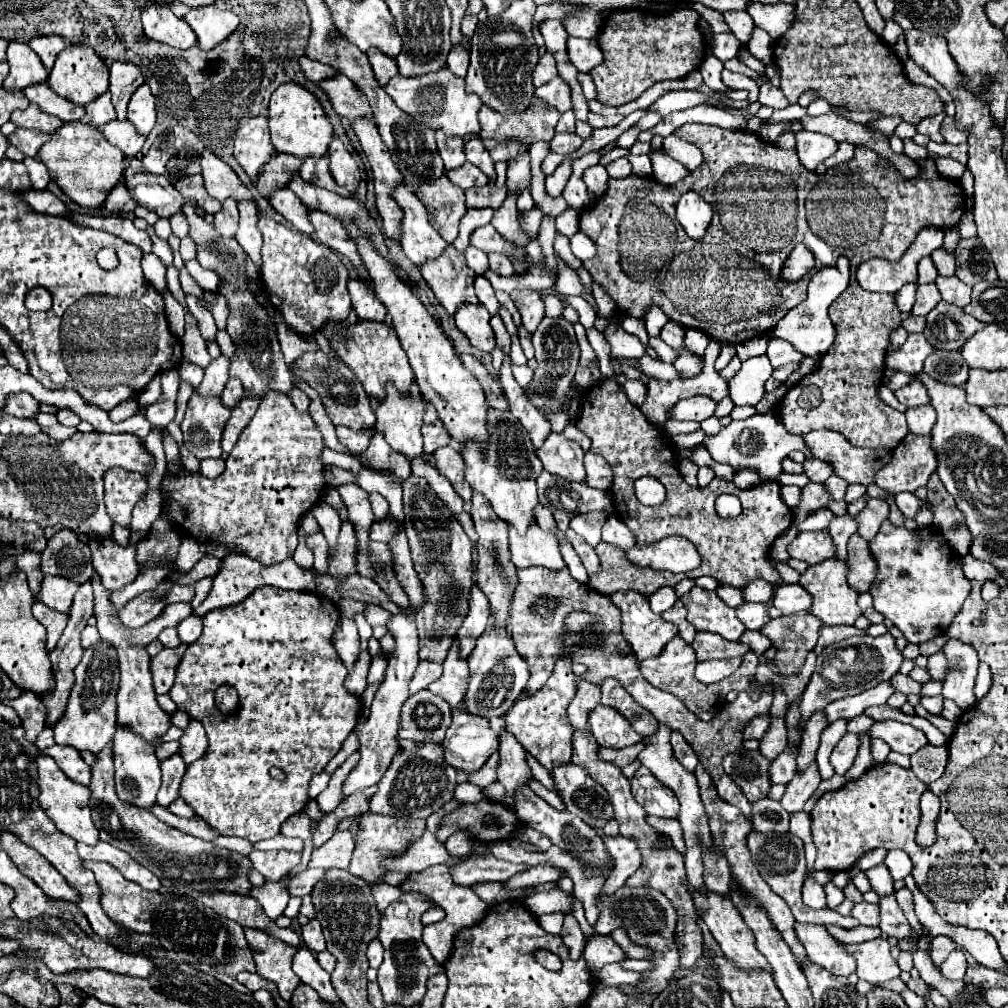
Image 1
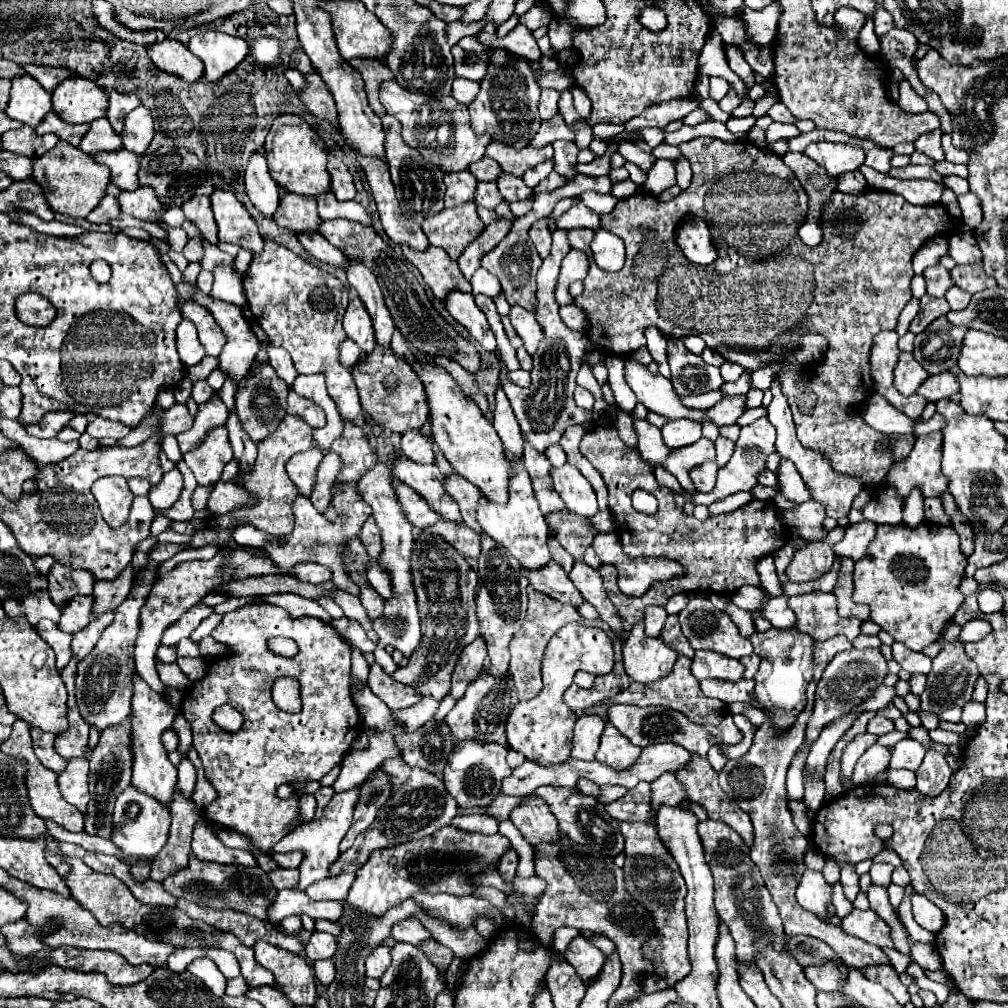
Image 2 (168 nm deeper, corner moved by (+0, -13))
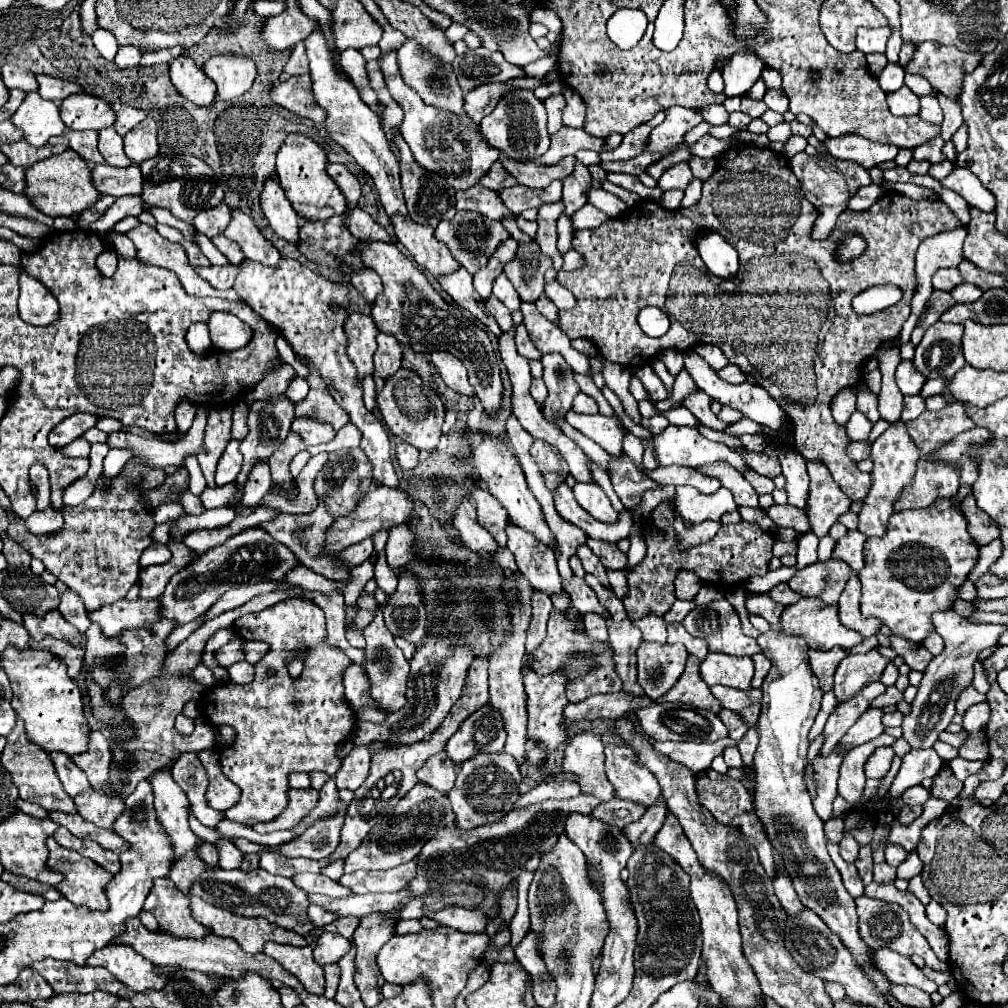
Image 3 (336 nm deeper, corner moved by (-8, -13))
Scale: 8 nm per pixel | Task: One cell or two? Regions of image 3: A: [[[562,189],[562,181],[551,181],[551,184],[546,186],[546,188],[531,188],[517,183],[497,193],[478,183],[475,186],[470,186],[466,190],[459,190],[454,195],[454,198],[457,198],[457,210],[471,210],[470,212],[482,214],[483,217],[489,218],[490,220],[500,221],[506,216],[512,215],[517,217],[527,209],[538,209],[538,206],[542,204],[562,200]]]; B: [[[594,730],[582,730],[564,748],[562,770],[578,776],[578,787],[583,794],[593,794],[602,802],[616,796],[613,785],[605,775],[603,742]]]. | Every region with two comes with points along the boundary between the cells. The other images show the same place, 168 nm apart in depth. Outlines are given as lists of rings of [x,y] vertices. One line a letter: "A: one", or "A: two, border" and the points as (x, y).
A: two, border (498, 192), (498, 197), (510, 214)
B: one

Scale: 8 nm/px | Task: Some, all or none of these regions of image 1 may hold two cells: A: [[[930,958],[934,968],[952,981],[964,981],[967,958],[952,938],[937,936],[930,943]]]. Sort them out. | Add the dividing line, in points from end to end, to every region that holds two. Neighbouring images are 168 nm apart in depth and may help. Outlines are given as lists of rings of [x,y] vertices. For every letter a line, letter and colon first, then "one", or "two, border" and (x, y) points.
A: two, border (960, 949), (953, 950), (942, 962), (939, 970)

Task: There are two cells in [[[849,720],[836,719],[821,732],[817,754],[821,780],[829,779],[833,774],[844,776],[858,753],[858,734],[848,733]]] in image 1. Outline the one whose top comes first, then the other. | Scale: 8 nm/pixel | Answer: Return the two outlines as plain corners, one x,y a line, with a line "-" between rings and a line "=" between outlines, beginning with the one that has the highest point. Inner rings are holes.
839,718
827,724
827,728
821,732
820,747
818,747
817,762
820,770
821,780
829,779
834,774
833,767
829,763
829,756
837,745
837,742
846,735
847,724
850,719
=
846,733
829,756
829,763
833,767
834,774
844,776
850,769
855,756
858,753
858,734

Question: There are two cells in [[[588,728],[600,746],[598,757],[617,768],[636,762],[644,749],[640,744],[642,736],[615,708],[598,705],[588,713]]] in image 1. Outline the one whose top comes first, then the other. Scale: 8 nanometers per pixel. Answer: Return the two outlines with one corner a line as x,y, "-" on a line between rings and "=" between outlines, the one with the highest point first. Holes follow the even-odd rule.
601,704
588,713
588,728
600,748
622,749
642,738
622,713
=
640,742
622,749
600,748
598,750
598,757
612,765
617,765
617,768
624,768
625,765
636,762
642,749
644,749
644,746

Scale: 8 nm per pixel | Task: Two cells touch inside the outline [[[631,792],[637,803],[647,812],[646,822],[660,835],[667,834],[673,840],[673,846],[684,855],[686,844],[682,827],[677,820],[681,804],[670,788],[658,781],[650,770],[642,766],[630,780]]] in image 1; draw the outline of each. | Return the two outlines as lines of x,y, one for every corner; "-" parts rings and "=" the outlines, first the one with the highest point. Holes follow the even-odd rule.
642,766
630,780
631,792
647,814
677,820
681,804
670,788
658,781
650,770
=
646,815
646,822
653,829
656,829
660,835
667,834
673,840
673,846
679,854
684,855
686,844
682,827
678,820
668,820
664,818
657,818
654,815

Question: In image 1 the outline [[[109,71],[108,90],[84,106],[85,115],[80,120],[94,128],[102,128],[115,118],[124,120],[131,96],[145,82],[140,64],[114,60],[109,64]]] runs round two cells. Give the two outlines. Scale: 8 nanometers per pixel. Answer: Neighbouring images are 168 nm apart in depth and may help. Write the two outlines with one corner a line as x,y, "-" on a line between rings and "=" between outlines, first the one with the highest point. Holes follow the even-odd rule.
114,60
109,64
110,96
116,112
116,119
124,120
127,116
128,103
137,87
145,82
140,64
=
107,90
101,96
84,106
85,115
81,118
82,123
91,124
94,128
102,128
105,123
114,121
116,112
112,102
110,91

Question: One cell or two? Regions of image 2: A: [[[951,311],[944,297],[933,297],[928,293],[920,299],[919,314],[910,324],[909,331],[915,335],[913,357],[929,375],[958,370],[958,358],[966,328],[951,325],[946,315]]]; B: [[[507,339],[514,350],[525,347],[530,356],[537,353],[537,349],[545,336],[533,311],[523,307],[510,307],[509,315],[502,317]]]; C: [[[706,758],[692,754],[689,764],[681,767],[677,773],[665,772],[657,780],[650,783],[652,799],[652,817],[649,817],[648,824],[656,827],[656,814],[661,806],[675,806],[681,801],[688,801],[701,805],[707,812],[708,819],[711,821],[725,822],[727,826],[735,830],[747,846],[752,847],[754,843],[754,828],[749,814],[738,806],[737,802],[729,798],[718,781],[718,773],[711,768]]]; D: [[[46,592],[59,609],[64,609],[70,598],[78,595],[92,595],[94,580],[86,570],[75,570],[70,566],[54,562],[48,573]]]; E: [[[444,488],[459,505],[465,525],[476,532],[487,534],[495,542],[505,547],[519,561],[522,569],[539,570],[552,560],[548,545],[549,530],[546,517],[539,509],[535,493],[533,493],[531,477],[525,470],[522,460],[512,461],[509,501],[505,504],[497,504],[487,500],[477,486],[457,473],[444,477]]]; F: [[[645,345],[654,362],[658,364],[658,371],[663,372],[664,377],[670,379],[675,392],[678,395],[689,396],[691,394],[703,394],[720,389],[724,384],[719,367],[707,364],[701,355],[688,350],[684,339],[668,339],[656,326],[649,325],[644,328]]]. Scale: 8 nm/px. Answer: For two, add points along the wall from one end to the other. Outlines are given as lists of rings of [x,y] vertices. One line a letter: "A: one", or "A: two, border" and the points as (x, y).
A: two, border (945, 316), (940, 315), (915, 335)
B: two, border (508, 316), (512, 328), (520, 337), (524, 346)
C: two, border (676, 773), (676, 779), (683, 787), (686, 800)
D: one
E: two, border (482, 496), (476, 508), (476, 521), (482, 532)
F: two, border (668, 339), (666, 353), (671, 375), (670, 379)

